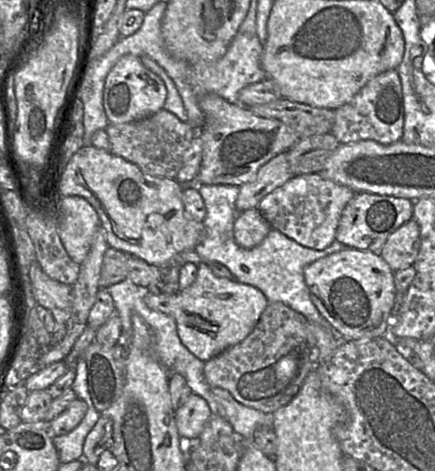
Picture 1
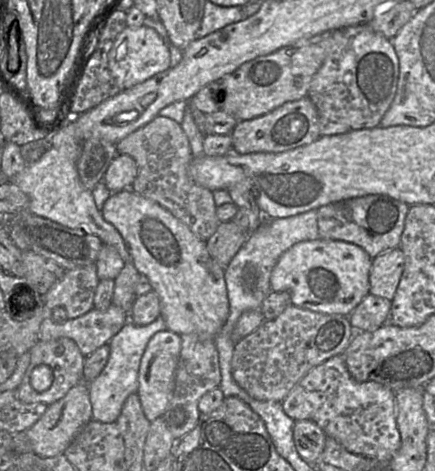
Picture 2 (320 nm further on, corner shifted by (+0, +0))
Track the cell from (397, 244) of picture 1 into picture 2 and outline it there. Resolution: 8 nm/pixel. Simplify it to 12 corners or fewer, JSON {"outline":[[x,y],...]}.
{"outline":[[400,246],[372,259],[369,293],[392,301],[404,268]]}

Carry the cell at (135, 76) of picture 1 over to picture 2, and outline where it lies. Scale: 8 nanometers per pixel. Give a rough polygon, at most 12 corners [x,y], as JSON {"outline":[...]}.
{"outline":[[127,26],[108,54],[121,90],[170,68],[153,28]]}

